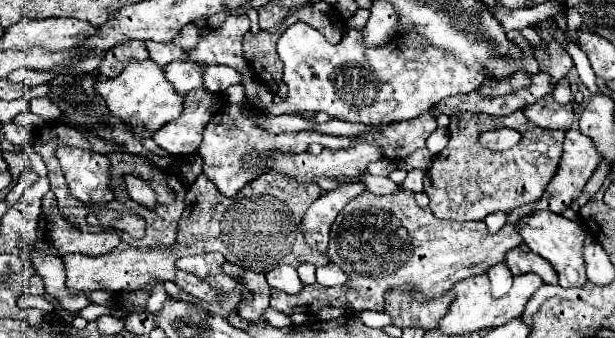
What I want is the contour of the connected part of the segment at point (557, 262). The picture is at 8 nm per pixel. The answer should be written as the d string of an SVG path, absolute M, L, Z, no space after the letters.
M535 210L531 214L525 214L519 218L515 224L517 232L521 234L523 242L529 246L531 252L543 256L559 274L559 284L561 286L583 286L587 282L585 276L585 262L583 262L583 240L587 236L587 230L581 222L571 222L563 218L561 214L545 212L545 210Z

